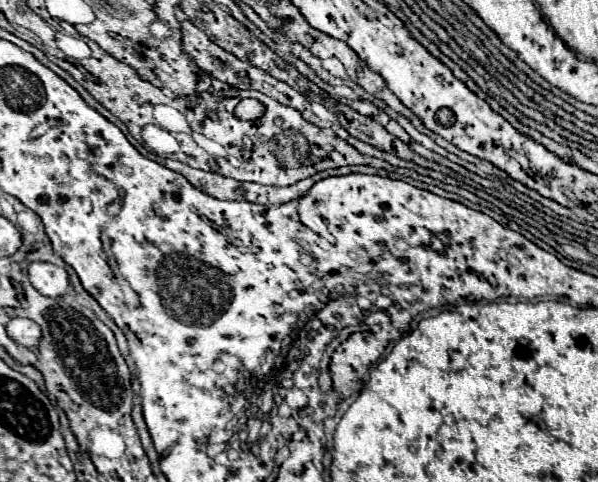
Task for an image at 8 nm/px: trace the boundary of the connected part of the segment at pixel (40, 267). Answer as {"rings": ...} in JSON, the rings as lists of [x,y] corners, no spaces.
{"rings":[[[31,262],[29,264],[29,280],[31,284],[45,296],[59,298],[65,294],[69,284],[65,268],[59,268],[51,262]]]}

